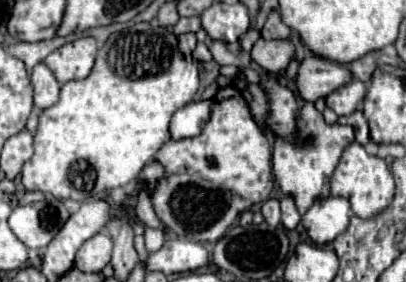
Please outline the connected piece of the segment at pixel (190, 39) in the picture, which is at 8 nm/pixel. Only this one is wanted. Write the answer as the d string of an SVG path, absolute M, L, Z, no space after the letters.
M182 34L182 36L178 36L178 50L182 52L184 58L190 60L190 54L192 54L194 48L196 48L196 36L194 34Z

